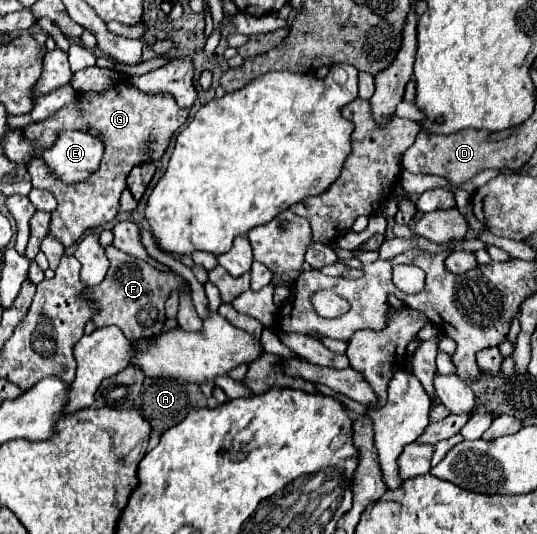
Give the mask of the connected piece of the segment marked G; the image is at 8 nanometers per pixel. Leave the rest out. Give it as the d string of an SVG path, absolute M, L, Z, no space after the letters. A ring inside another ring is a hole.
M117 81L111 89L101 93L77 93L75 103L69 103L49 115L43 121L31 123L23 129L25 137L37 145L31 161L27 163L27 171L33 179L33 187L43 187L53 193L57 199L57 209L51 213L51 227L49 233L57 237L64 247L71 247L87 229L97 227L101 223L109 223L115 219L119 211L119 197L125 191L125 179L129 171L141 163L157 163L169 141L171 135L187 121L189 109L181 109L171 93L157 93L147 95L139 91L129 81ZM61 131L99 131L105 151L99 169L87 179L79 183L61 183L55 173L45 165L41 153L51 147Z

